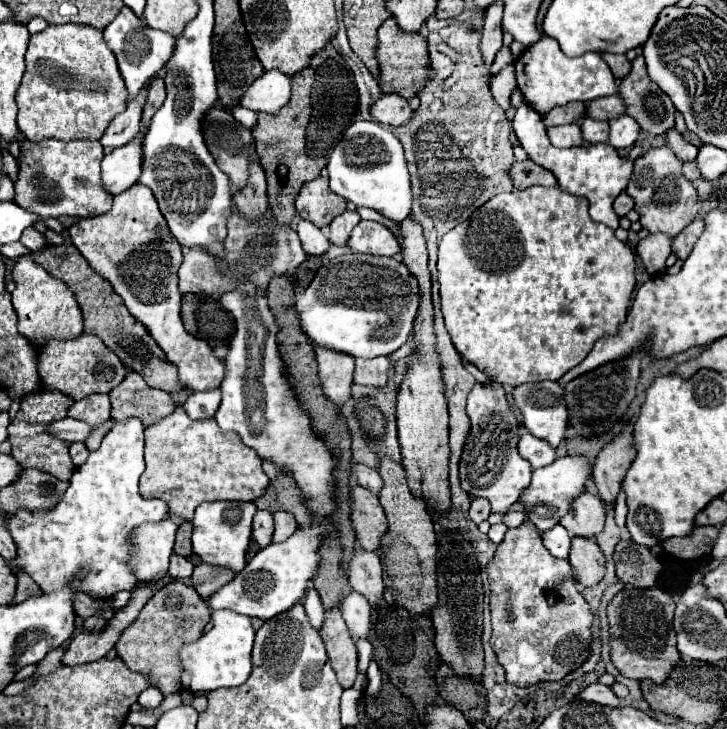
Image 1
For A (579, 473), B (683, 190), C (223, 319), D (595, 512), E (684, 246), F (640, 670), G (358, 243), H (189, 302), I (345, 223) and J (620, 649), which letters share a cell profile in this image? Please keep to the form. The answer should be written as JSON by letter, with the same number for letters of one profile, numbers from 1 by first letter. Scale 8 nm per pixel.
{"A":1,"B":2,"C":3,"D":4,"E":5,"F":6,"G":7,"H":3,"I":8,"J":6}

